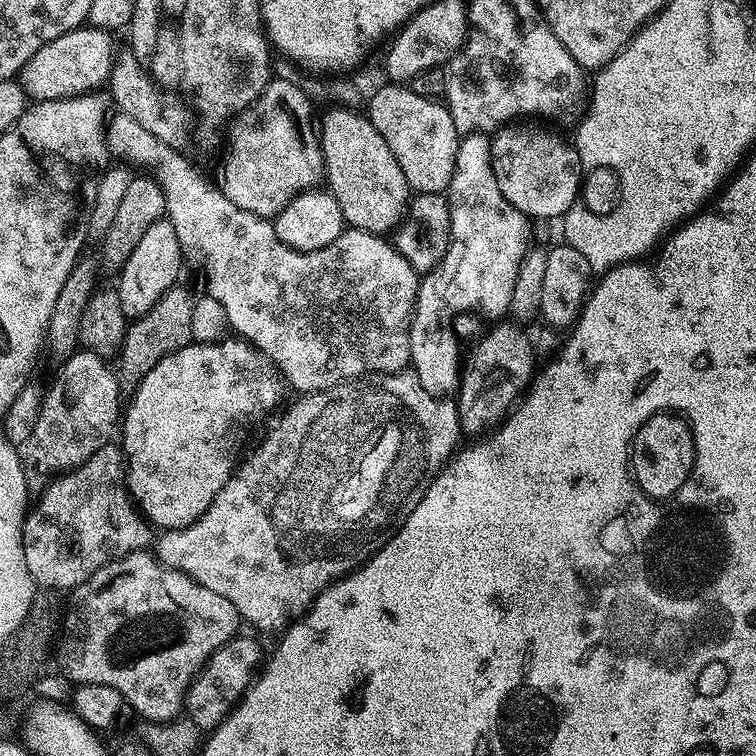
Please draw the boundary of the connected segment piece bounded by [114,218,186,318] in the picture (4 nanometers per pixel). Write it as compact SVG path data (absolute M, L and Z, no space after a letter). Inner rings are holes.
M166 218L154 222L154 226L150 226L142 238L138 238L138 244L118 268L120 281L115 281L114 287L124 317L135 318L150 310L162 294L178 284L180 267L184 263L186 257L178 242L178 234L174 234L174 226Z

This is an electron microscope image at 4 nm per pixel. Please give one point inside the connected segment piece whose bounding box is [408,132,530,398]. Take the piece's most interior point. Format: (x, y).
(489, 240)

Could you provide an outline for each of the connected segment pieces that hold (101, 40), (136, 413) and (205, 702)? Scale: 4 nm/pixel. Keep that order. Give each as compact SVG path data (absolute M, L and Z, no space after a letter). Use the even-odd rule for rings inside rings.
M81 26L54 38L54 42L46 42L46 46L42 46L18 73L29 101L69 100L95 93L100 87L103 89L112 77L118 55L118 47L112 38L113 33L105 28Z
M239 338L231 339L216 339L212 343L191 342L185 345L184 348L180 348L176 352L162 358L135 385L134 391L136 393L133 394L132 401L129 404L127 401L126 407L123 409L122 436L124 432L124 444L122 443L122 451L126 461L126 487L128 495L132 497L137 509L142 513L143 519L157 529L159 529L158 527L160 527L160 530L185 528L204 516L208 507L218 498L222 486L226 486L226 482L230 479L232 473L236 471L238 461L242 456L240 447L243 446L244 439L248 436L248 431L255 424L262 423L267 412L272 412L276 407L278 407L277 409L281 407L280 384L282 385L282 377L279 369L276 368L276 365L273 364L270 358L264 356L253 344L249 344L248 341Z
M237 634L218 650L214 650L214 654L201 666L199 674L192 679L186 690L183 711L186 718L200 728L201 733L211 732L232 713L252 683L254 673L261 667L259 642L244 635Z

